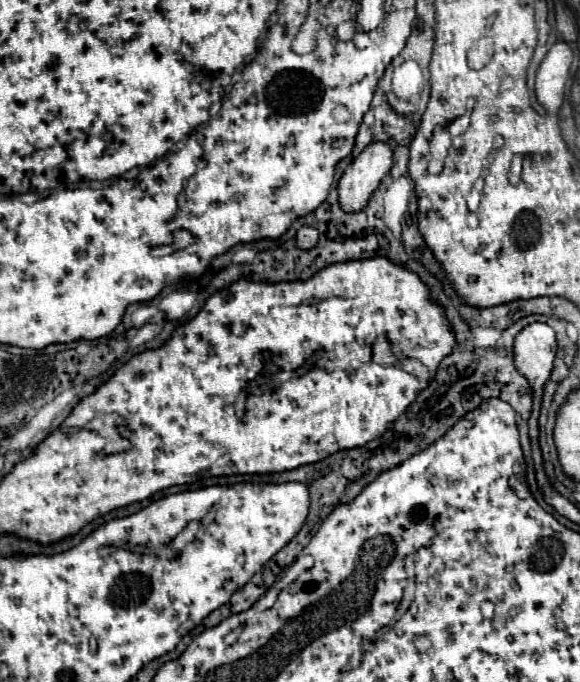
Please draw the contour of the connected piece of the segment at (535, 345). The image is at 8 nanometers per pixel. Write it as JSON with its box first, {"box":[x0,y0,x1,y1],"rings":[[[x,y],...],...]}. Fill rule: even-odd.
{"box":[513,323,557,433],"rings":[[[531,323],[515,337],[513,345],[515,367],[533,387],[533,409],[529,417],[531,433],[537,433],[537,417],[541,409],[543,385],[551,377],[555,349],[557,349],[555,331],[545,323]]]}

